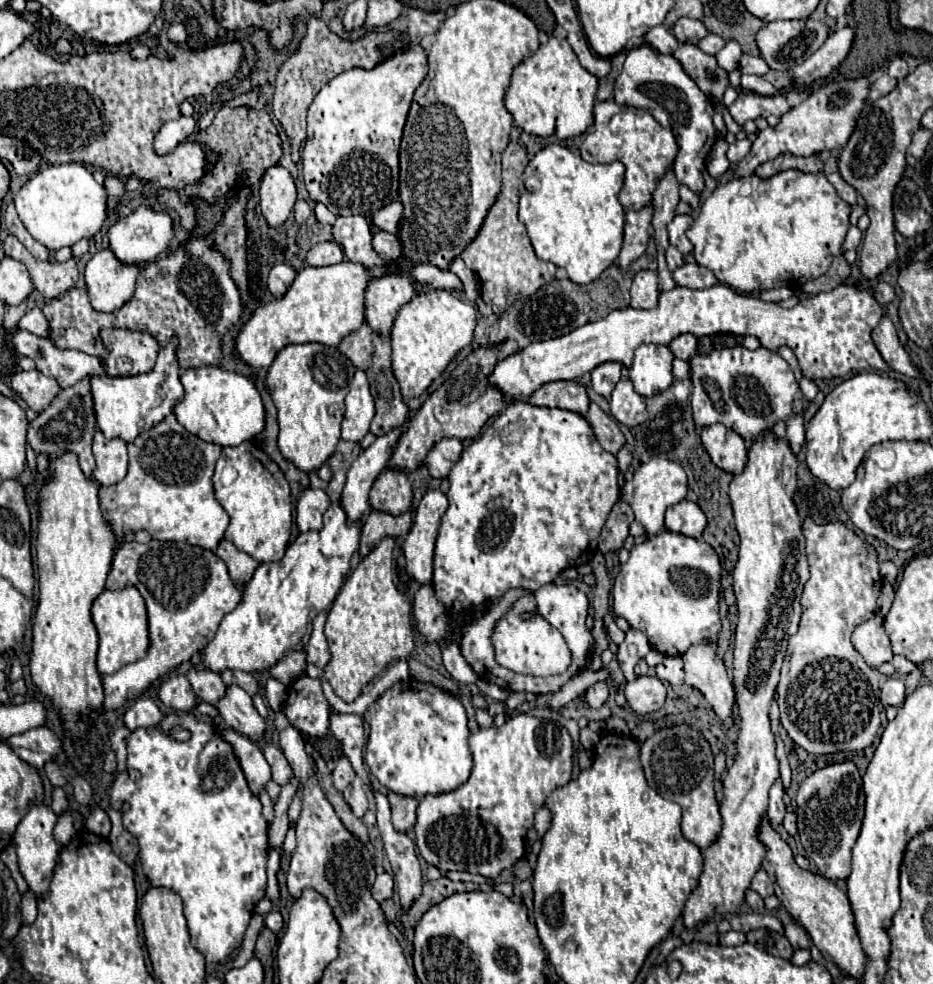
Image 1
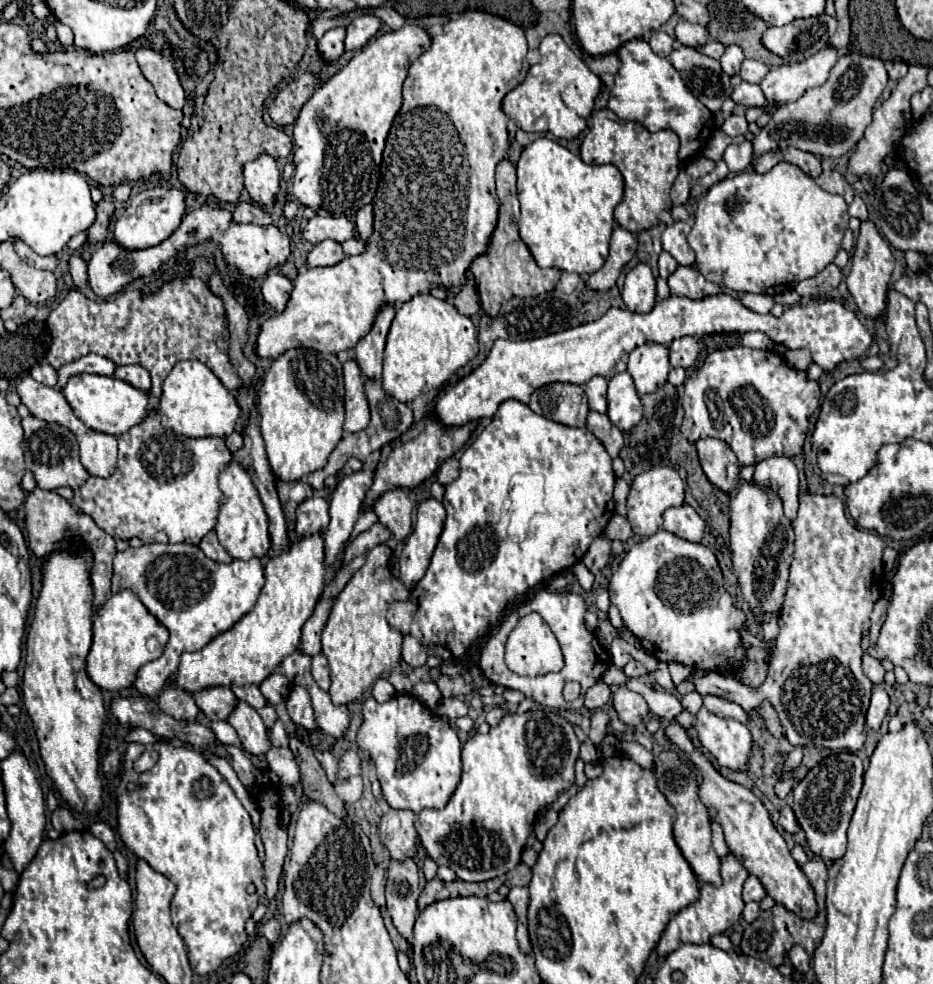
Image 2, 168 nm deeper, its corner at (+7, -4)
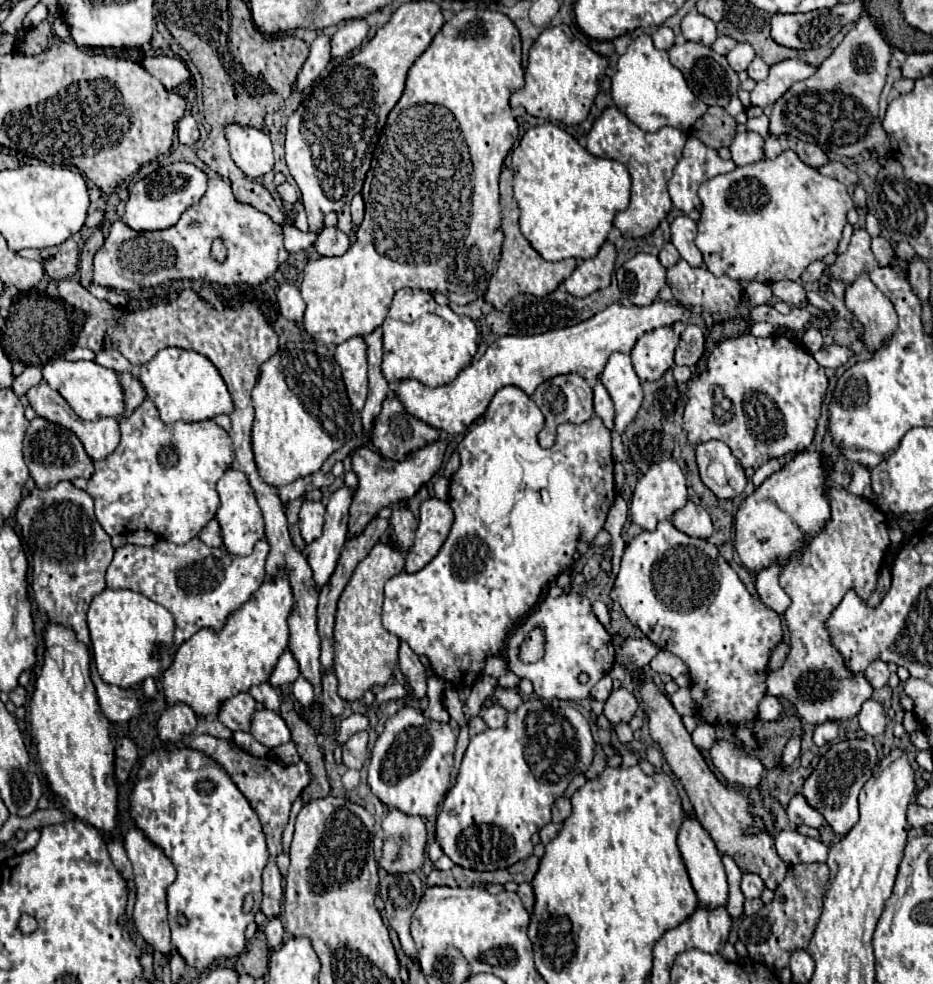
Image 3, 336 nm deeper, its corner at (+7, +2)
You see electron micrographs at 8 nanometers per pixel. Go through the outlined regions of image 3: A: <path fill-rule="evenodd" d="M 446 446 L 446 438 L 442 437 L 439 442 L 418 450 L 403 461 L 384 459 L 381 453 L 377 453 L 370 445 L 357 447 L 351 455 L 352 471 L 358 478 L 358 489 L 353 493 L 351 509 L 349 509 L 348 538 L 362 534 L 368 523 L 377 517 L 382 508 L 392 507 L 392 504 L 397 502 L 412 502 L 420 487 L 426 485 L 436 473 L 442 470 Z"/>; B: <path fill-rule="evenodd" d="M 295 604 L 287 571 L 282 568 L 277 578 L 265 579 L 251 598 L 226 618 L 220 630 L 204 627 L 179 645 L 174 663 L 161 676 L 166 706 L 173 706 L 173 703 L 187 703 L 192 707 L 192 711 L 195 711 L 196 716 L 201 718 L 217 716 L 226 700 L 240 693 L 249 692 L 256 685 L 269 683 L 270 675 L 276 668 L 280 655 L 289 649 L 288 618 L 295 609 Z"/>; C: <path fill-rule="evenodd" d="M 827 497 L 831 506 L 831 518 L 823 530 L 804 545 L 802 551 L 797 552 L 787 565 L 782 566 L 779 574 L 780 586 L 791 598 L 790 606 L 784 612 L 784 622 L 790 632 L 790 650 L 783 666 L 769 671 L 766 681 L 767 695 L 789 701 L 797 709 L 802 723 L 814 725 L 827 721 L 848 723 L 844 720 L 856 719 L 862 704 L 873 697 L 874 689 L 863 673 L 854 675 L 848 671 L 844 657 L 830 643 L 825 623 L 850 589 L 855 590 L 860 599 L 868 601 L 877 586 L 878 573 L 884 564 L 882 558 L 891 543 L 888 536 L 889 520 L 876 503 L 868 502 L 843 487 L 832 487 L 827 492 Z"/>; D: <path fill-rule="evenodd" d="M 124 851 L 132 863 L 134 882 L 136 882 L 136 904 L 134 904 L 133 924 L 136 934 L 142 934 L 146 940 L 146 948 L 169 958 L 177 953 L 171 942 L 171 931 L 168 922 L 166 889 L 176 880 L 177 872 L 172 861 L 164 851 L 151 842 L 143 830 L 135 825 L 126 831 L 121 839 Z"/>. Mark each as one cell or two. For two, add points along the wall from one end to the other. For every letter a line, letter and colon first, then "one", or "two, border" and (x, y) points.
A: one
B: one
C: one
D: one

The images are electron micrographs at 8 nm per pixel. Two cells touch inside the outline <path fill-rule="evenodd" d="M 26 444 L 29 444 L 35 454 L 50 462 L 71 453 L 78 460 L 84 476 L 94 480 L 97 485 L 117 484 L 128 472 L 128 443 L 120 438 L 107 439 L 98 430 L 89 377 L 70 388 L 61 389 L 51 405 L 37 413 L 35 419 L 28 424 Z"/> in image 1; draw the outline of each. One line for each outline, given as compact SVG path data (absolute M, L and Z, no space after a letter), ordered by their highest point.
M83 378L78 384L67 389L51 401L43 412L37 413L27 427L26 444L34 450L35 454L54 462L60 456L68 453L78 460L79 467L87 478L92 477L95 469L95 457L92 453L92 440L95 429L98 429L93 411L93 398L90 389L90 378Z
M95 429L92 453L96 465L91 479L97 485L109 486L123 480L128 472L128 443L120 438L107 439Z

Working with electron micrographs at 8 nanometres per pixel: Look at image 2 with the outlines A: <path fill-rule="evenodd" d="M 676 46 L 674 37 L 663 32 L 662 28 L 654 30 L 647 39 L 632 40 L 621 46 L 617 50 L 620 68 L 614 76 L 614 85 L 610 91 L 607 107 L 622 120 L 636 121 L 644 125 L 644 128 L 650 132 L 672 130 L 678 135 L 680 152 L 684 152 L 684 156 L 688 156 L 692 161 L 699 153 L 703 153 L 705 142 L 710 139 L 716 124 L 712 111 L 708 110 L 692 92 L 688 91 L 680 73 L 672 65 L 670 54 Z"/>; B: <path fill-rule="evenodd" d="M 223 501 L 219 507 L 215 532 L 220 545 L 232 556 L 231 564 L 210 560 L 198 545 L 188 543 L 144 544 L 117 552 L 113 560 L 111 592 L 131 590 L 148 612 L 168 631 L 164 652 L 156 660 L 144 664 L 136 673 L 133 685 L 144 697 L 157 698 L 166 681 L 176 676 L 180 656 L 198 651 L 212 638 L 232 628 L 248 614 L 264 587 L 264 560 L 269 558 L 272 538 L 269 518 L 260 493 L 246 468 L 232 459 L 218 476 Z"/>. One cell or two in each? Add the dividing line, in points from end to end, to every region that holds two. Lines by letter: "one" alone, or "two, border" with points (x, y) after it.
A: two, border (647, 39), (649, 47), (656, 54), (669, 57)
B: two, border (233, 559), (246, 560), (251, 557), (258, 557), (263, 560)

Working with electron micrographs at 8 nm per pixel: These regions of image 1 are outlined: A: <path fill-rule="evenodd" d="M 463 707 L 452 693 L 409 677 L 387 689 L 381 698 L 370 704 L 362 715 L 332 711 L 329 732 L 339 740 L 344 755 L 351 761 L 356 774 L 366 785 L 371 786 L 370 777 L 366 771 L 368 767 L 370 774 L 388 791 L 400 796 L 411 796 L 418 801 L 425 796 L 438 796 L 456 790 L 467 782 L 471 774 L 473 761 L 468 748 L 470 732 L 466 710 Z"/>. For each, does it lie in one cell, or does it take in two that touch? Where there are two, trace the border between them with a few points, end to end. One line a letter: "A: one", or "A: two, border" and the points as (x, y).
A: two, border (362, 715), (361, 717), (366, 728), (365, 746), (362, 756), (363, 763), (366, 766)

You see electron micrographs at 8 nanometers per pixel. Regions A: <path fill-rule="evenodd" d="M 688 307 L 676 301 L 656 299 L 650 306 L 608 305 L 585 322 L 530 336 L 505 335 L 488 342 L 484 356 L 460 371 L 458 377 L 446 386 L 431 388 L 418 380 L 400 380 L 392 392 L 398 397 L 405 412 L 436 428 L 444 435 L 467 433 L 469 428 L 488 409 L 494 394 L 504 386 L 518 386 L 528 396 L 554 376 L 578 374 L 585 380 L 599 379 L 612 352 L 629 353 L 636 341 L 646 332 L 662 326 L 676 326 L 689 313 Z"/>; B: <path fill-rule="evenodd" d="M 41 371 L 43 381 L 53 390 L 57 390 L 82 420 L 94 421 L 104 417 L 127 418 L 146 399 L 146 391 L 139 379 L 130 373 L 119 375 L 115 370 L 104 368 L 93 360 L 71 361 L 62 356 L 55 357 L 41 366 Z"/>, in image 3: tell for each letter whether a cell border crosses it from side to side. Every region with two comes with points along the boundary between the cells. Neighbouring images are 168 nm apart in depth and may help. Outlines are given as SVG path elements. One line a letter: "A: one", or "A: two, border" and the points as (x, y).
A: one
B: two, border (119, 375), (118, 382), (122, 390), (123, 402), (121, 418)

